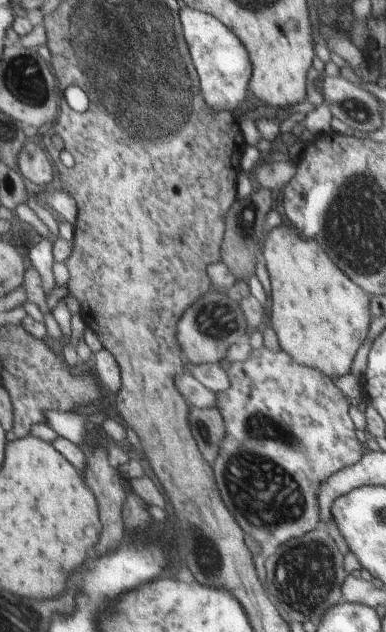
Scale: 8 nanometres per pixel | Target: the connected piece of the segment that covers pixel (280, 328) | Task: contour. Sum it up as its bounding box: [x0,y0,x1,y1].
[262,225,369,379]

